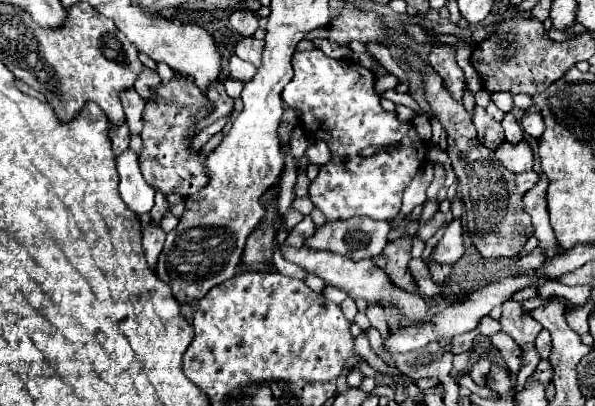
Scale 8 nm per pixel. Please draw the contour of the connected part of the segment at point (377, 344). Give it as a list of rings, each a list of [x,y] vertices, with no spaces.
[[[370,326],[370,328],[368,328],[364,334],[368,336],[372,350],[374,350],[374,352],[380,356],[380,358],[384,358],[384,360],[386,360],[390,366],[394,366],[394,360],[392,360],[392,358],[390,358],[390,354],[383,349],[383,339],[380,332],[376,328],[372,328],[372,326]]]

